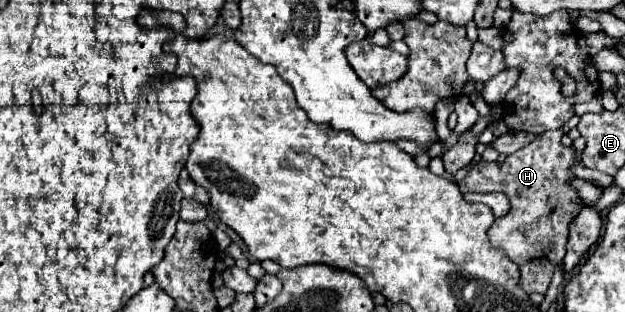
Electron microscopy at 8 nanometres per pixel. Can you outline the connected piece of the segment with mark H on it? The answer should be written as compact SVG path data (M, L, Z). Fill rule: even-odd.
M560 129L544 131L530 145L508 155L504 165L480 161L458 183L462 193L500 191L510 199L510 213L494 221L488 237L494 247L506 251L506 255L520 267L520 285L526 293L546 293L552 271L562 265L566 255L568 227L582 209L582 199L568 185L568 179L572 177L570 165L574 165L574 157L580 157L580 153L572 147L564 147L560 139Z

